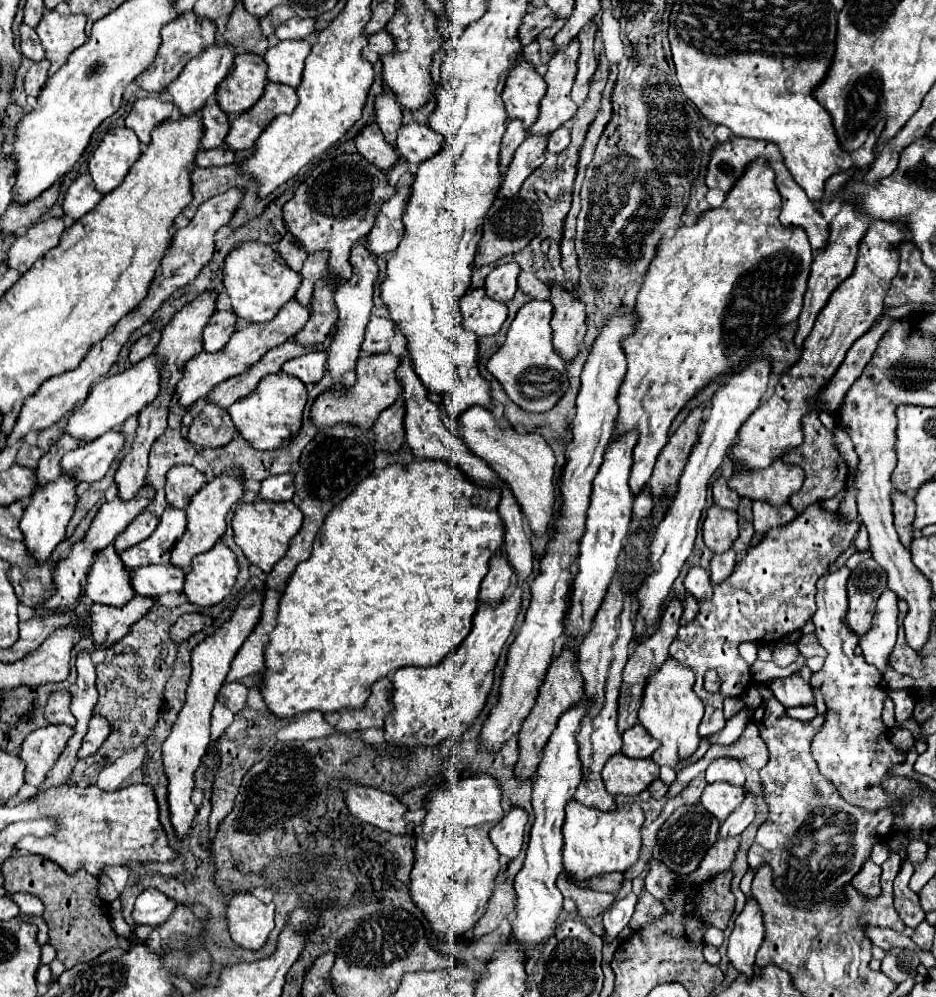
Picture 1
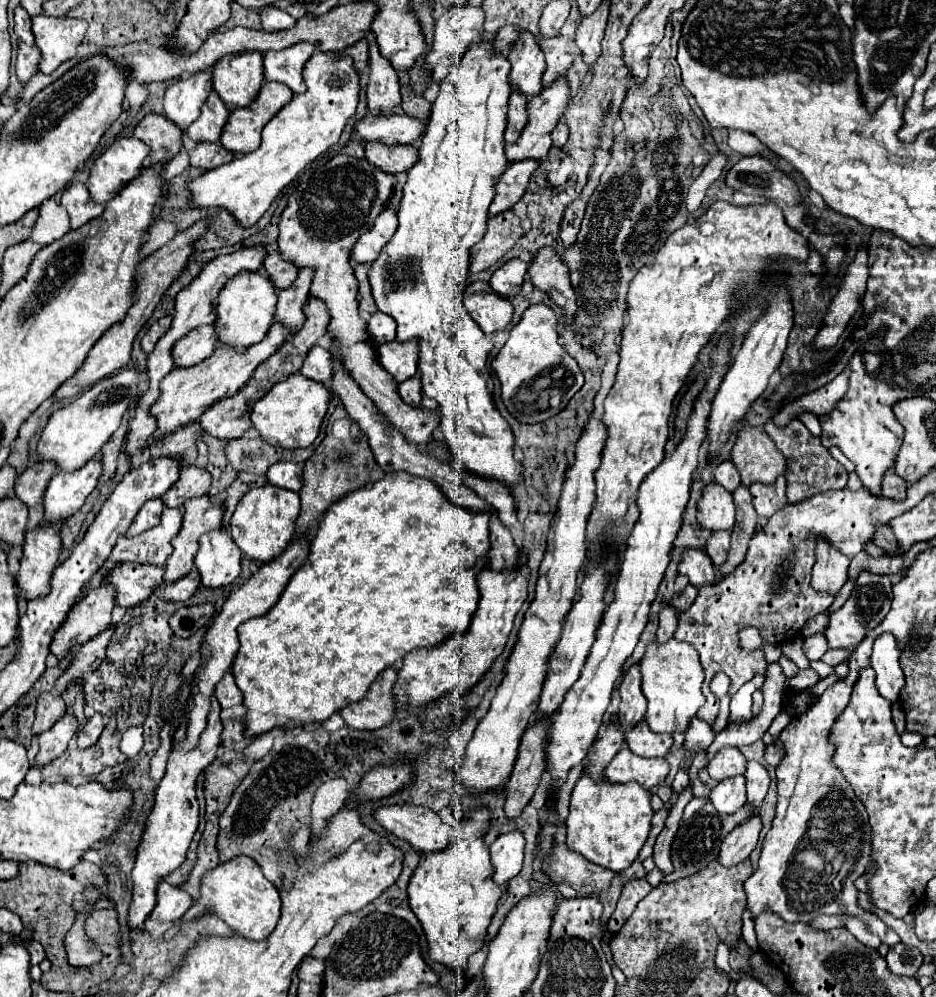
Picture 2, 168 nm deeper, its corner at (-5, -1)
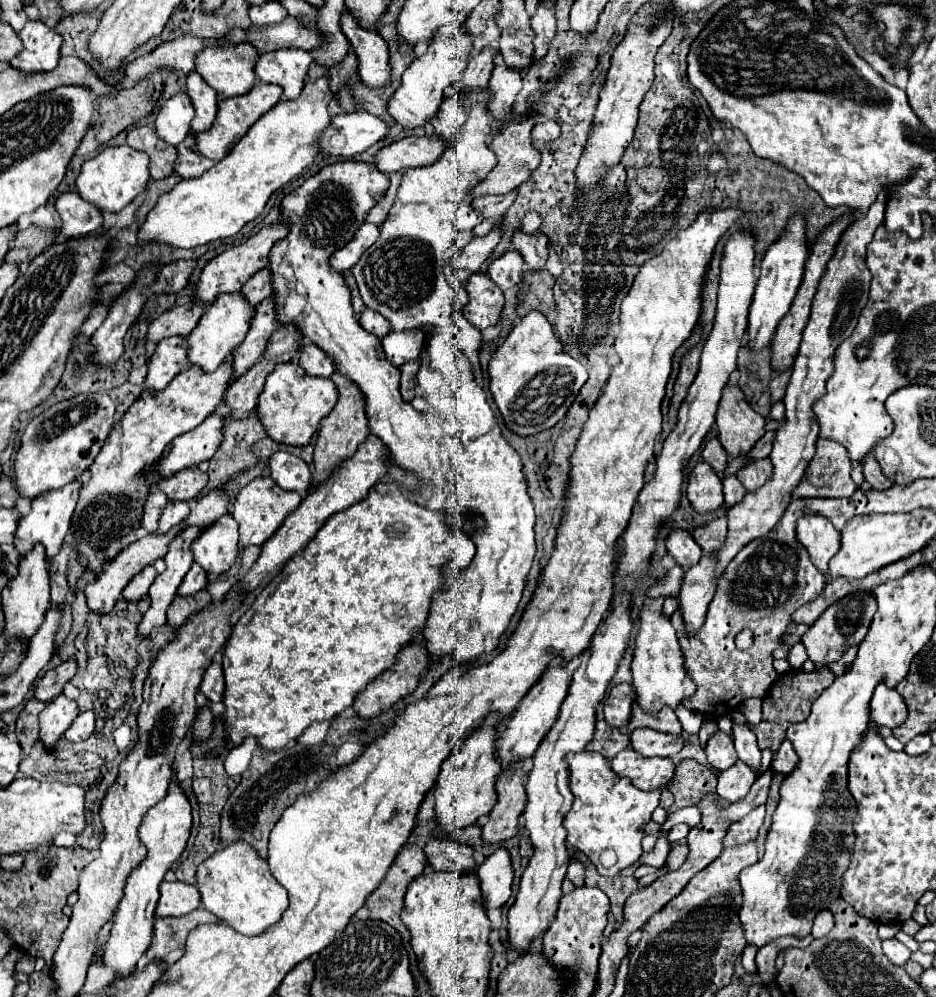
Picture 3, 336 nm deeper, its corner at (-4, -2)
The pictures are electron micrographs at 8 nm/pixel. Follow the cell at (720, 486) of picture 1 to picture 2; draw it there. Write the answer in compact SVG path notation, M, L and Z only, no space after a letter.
M723 461L717 465L715 469L715 483L723 485L729 493L733 493L733 489L737 489L741 485L739 481L739 473L735 469L735 465L731 461Z

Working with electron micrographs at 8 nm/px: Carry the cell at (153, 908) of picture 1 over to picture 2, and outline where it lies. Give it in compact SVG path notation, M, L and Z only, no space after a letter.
M161 881L157 885L157 905L149 917L155 921L173 923L185 915L185 911L191 907L191 903L193 903L191 897L183 889L171 887L169 883Z

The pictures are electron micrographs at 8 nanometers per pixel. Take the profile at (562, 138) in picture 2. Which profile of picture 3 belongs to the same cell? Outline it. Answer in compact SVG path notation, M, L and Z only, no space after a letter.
M540 120L532 128L532 140L534 140L534 144L538 144L538 142L550 142L550 140L556 140L558 136L560 136L560 126L556 122L552 122L552 120Z

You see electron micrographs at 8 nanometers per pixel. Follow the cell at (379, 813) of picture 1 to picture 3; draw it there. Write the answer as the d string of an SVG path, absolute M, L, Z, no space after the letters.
M430 840L424 848L432 870L436 872L454 872L454 874L472 874L476 872L474 850L466 844L452 840Z

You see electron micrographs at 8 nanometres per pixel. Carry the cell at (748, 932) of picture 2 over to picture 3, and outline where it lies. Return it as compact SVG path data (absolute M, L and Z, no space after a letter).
M746 946L744 954L742 954L742 966L744 966L744 970L748 974L756 974L756 962L754 962L754 958L756 958L756 948L754 946Z

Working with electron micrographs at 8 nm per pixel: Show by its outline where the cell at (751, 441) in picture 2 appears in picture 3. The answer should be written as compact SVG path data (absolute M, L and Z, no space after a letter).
M726 384L720 398L716 426L728 456L746 454L764 436L764 418L748 404L738 384Z

